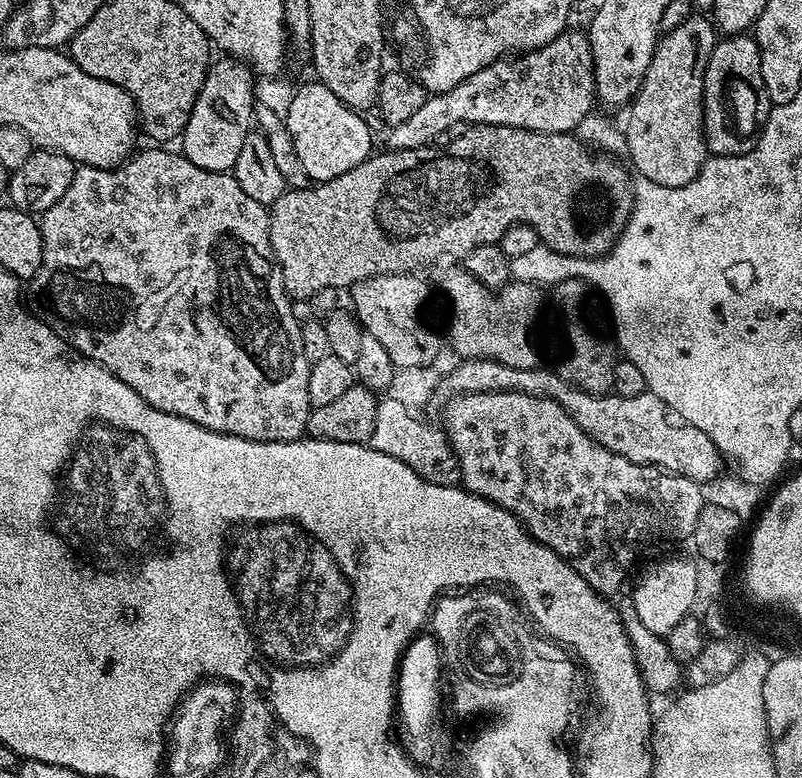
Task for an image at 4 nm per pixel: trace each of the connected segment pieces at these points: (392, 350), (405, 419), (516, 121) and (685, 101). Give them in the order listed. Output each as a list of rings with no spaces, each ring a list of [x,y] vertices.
[[[391,272],[390,274],[378,274],[377,276],[371,276],[365,280],[359,280],[357,284],[352,285],[350,289],[350,295],[352,295],[352,305],[350,305],[351,311],[354,313],[357,320],[360,321],[360,327],[365,332],[369,332],[378,338],[383,349],[390,354],[390,360],[395,364],[395,367],[400,368],[404,366],[426,366],[427,364],[437,363],[440,356],[440,347],[442,345],[442,336],[436,333],[436,328],[432,325],[432,319],[436,316],[436,300],[432,297],[432,288],[426,281],[420,277],[420,274],[409,274],[406,272]]]
[[[387,396],[379,399],[369,447],[406,462],[424,480],[434,481],[436,485],[457,485],[461,481],[460,463],[447,431],[424,424],[413,415],[415,413],[400,400]]]
[[[565,30],[559,36],[553,38],[548,44],[542,45],[541,48],[529,48],[519,54],[509,55],[507,58],[496,60],[490,66],[486,66],[482,70],[478,70],[478,74],[470,74],[470,78],[466,78],[462,82],[458,82],[458,86],[454,86],[445,92],[438,92],[429,95],[428,99],[422,102],[419,110],[410,118],[406,118],[406,122],[398,122],[391,125],[388,131],[388,144],[389,149],[401,152],[402,150],[410,150],[411,148],[423,148],[431,145],[432,140],[439,132],[444,132],[447,128],[452,128],[455,124],[464,124],[460,126],[475,126],[478,124],[493,124],[494,126],[506,126],[507,128],[525,128],[531,132],[572,132],[579,129],[593,111],[592,103],[597,103],[598,97],[596,95],[596,79],[594,78],[594,58],[592,57],[592,47],[588,41],[587,35],[580,30]]]
[[[704,14],[690,15],[682,26],[674,26],[674,30],[663,33],[656,42],[654,58],[650,58],[640,89],[631,101],[632,117],[622,124],[624,141],[628,143],[626,156],[630,164],[632,159],[631,167],[636,167],[643,179],[658,182],[658,186],[686,186],[686,182],[699,174],[710,155],[704,141],[704,75],[717,39],[716,25]]]

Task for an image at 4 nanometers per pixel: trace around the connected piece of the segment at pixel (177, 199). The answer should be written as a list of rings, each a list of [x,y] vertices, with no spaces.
[[[152,147],[156,148],[148,148],[145,152],[137,151],[135,154],[129,156],[123,164],[115,168],[77,167],[74,178],[66,190],[66,194],[62,194],[62,198],[58,198],[58,202],[54,202],[54,206],[50,206],[39,217],[38,223],[40,225],[40,233],[42,234],[42,266],[38,270],[34,284],[35,287],[40,287],[40,296],[48,303],[48,309],[42,312],[44,323],[49,324],[54,330],[54,334],[62,337],[71,348],[78,350],[86,358],[90,358],[94,362],[101,364],[107,372],[114,374],[122,382],[126,382],[126,386],[130,386],[130,390],[134,390],[146,403],[154,406],[158,410],[162,410],[166,414],[181,416],[211,432],[221,432],[223,436],[237,436],[243,440],[290,442],[291,440],[301,439],[301,437],[307,433],[309,411],[313,407],[310,402],[310,374],[308,373],[310,362],[304,353],[305,345],[302,335],[302,324],[299,319],[296,321],[296,312],[292,309],[294,300],[284,289],[284,279],[280,273],[280,264],[276,260],[276,255],[270,242],[270,234],[268,233],[269,209],[263,204],[254,202],[254,198],[250,198],[250,194],[246,194],[246,190],[242,190],[242,186],[237,182],[235,175],[229,174],[228,172],[207,172],[198,166],[194,166],[194,162],[190,162],[188,157],[179,151],[176,151],[177,153],[167,152],[167,150],[164,149],[167,147]]]

